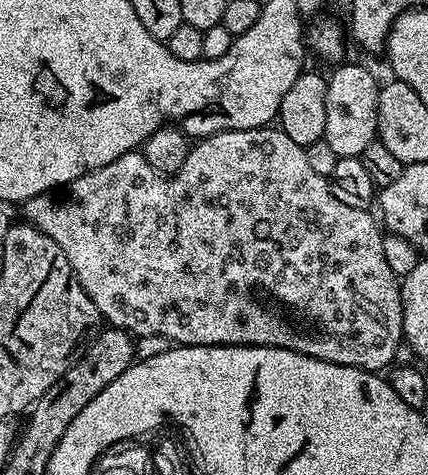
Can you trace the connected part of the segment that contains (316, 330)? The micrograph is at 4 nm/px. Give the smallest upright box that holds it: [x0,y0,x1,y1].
[20,127,403,371]

